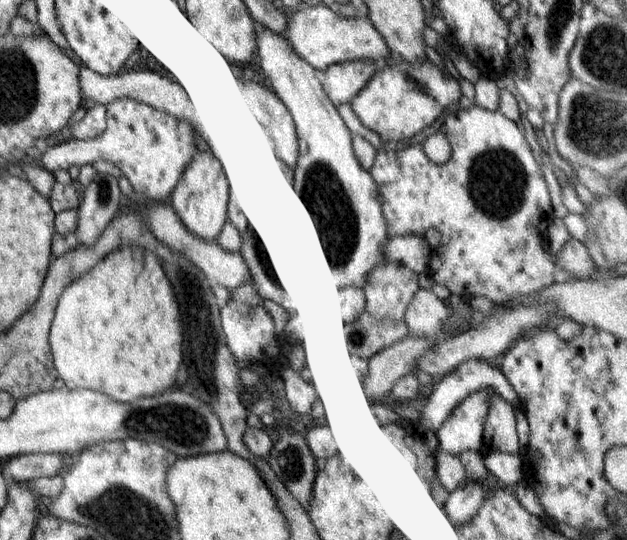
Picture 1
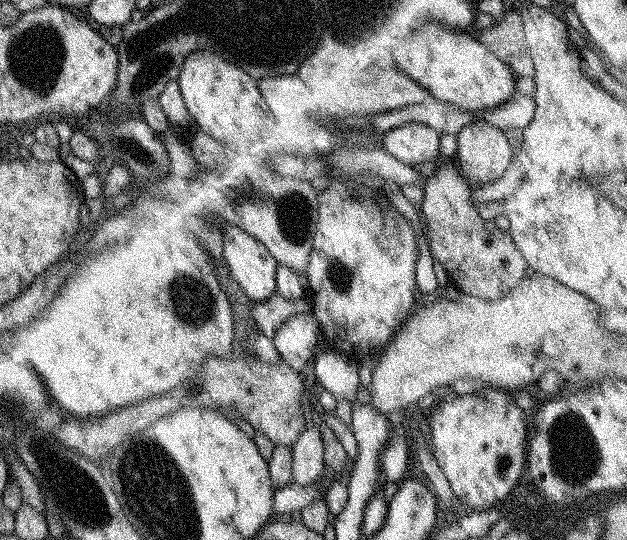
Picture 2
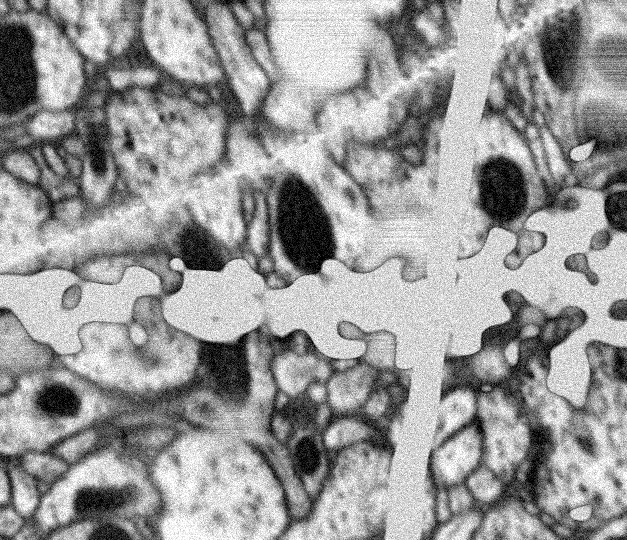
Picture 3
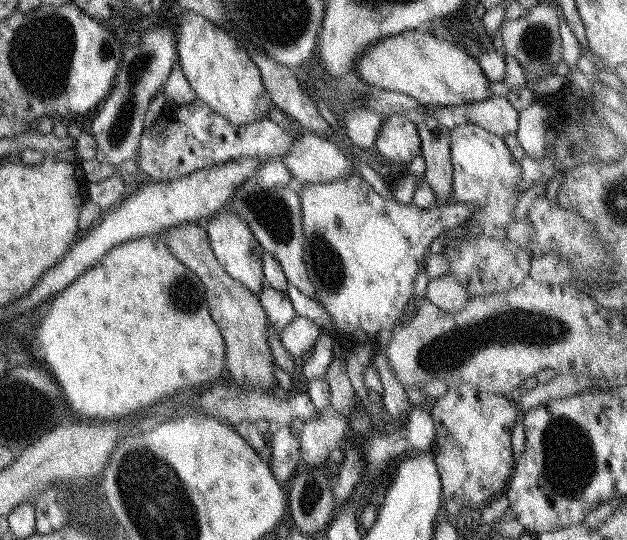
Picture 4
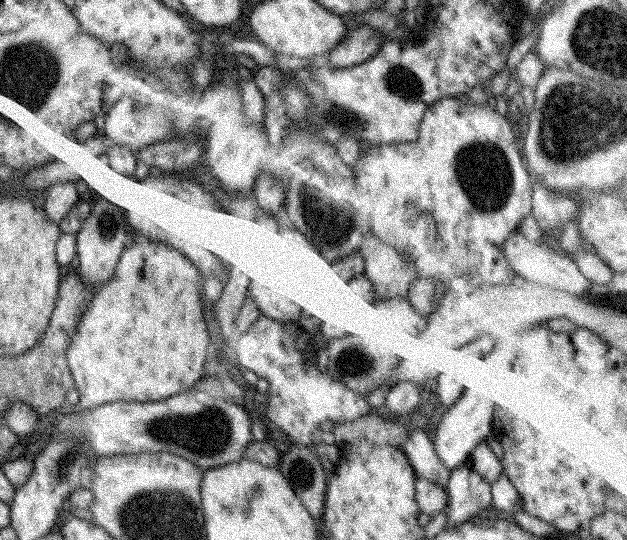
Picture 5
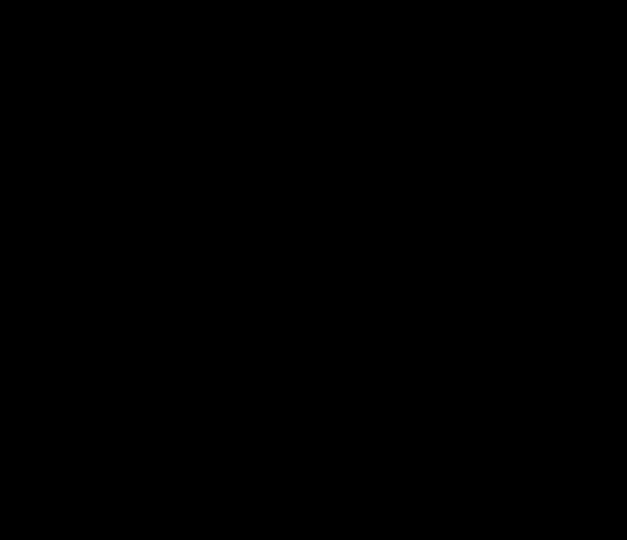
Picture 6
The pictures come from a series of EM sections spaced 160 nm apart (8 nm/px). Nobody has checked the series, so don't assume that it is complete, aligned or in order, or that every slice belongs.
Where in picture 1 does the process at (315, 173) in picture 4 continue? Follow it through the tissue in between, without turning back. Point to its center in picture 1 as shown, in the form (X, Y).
(269, 119)

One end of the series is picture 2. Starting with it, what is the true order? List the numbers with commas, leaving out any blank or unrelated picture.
2, 4, 3, 1, 5

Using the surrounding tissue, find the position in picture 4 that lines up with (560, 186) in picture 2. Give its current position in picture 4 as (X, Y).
(554, 192)

